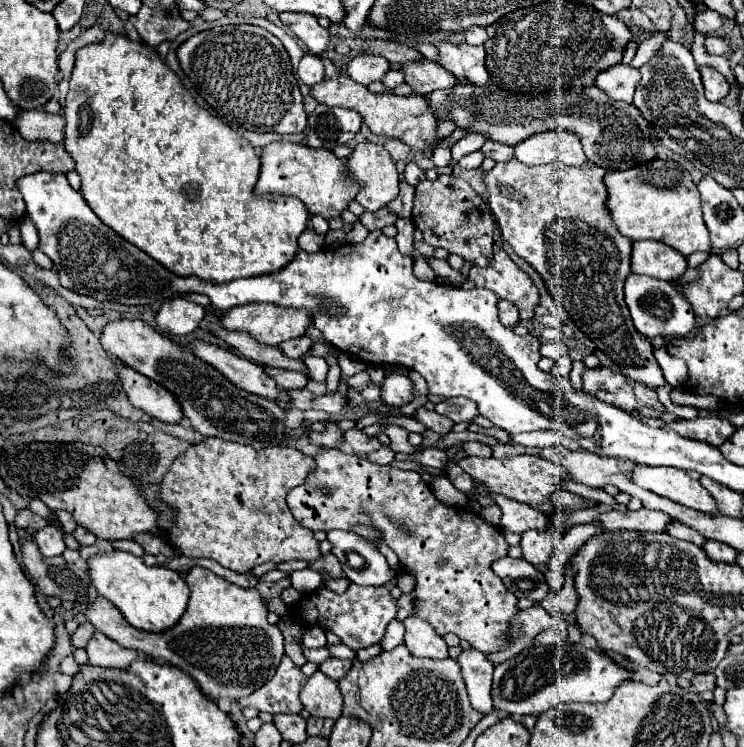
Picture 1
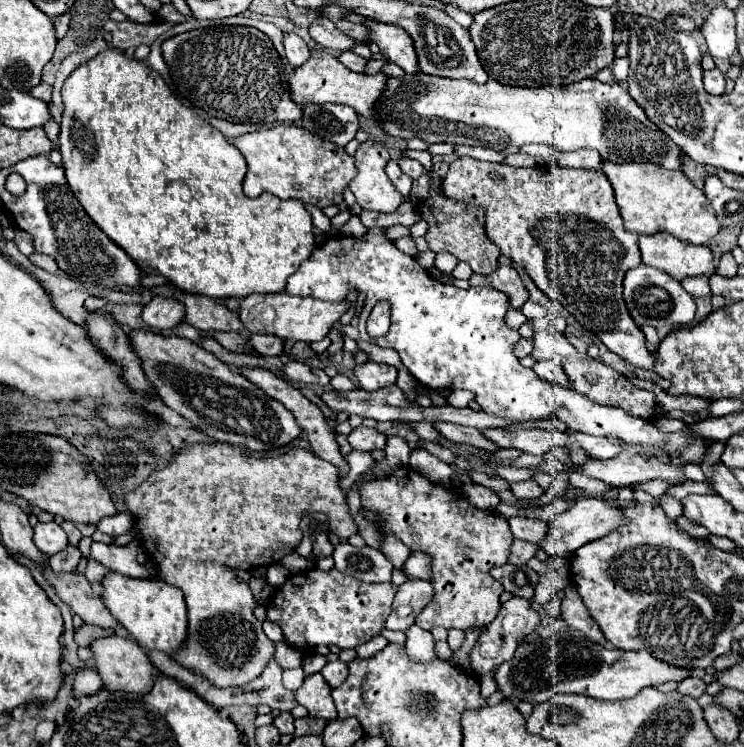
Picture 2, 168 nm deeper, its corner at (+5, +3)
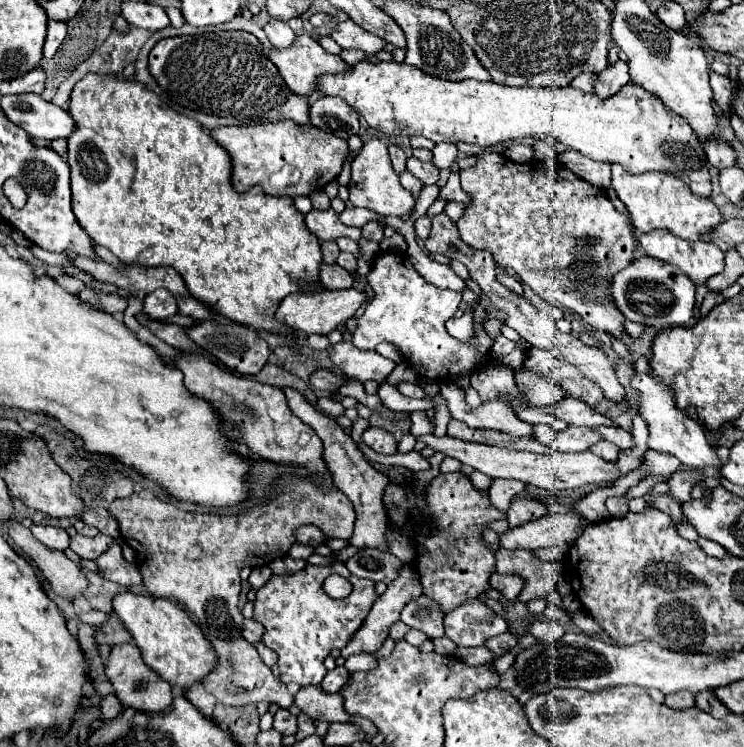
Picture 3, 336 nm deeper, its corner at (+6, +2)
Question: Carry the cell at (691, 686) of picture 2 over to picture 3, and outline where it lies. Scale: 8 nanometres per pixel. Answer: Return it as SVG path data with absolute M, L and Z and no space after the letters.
M673 693L669 697L665 697L665 705L673 707L673 709L685 709L685 707L693 707L693 693Z

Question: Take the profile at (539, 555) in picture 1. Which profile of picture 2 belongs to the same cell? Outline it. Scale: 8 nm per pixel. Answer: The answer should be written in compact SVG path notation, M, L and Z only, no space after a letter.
M512 516L508 522L510 522L510 530L512 530L514 538L538 544L538 540L542 540L542 536L546 536L546 522L544 520L526 518L526 516Z

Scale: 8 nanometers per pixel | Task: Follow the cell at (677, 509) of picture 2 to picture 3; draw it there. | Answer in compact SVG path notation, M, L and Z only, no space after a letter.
M673 473L667 479L667 485L669 485L667 495L673 497L675 501L679 501L679 503L685 503L685 501L691 499L691 487L699 479L703 479L703 475L697 475L697 473Z

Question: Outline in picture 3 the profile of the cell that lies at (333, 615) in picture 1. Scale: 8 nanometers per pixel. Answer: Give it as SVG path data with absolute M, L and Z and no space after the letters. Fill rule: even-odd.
M339 561L329 565L305 565L305 569L291 575L273 575L257 591L253 619L265 625L263 643L279 655L279 679L283 683L295 681L301 687L319 685L327 673L323 659L331 649L341 649L353 639L353 635L365 623L377 597L379 595L375 593L373 581L353 577L345 563ZM333 573L345 577L353 585L351 595L345 599L331 599L323 591L323 581Z

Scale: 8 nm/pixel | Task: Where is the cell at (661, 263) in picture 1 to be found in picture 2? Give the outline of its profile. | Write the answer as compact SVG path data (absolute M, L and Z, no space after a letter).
M670 232L640 236L640 252L644 264L670 272L676 280L690 276L712 276L716 270L714 256L708 246L682 242Z

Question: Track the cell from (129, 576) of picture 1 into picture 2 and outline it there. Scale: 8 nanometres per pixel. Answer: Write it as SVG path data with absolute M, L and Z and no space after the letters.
M110 572L102 580L102 600L110 614L128 630L128 634L146 650L158 650L166 656L180 652L188 638L186 604L180 590L162 580L134 580L116 572Z

